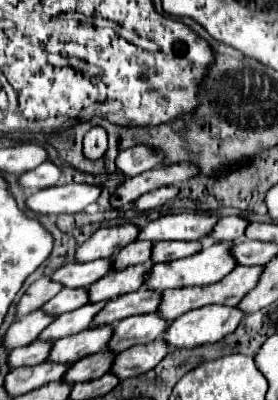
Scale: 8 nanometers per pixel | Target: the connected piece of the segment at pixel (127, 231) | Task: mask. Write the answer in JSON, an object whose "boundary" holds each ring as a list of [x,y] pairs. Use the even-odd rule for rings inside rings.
{"boundary":[[[122,224],[122,226],[106,226],[96,230],[76,252],[78,262],[92,262],[98,258],[112,258],[124,246],[138,238],[140,226]]]}

